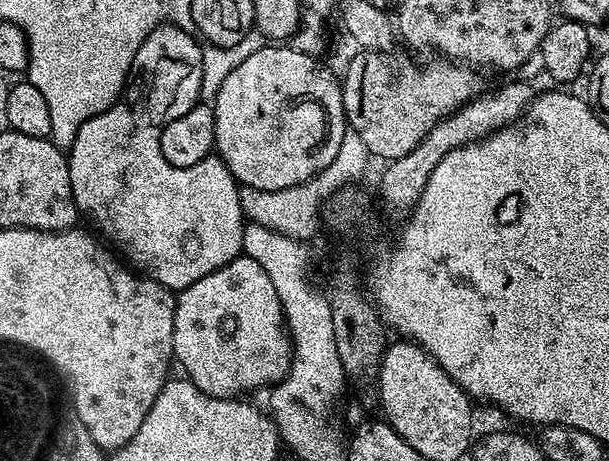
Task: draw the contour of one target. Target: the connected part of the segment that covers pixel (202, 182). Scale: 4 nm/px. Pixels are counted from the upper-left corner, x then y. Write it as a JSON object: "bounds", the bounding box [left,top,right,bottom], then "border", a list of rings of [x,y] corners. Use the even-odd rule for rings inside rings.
{"bounds":[67,24,245,292],"border":[[[160,24],[145,36],[133,56],[131,72],[121,97],[108,110],[81,124],[67,154],[69,184],[80,215],[84,219],[92,218],[99,225],[98,233],[136,271],[160,282],[172,292],[186,289],[240,257],[245,225],[239,199],[240,183],[219,157],[208,156],[189,168],[177,168],[161,156],[161,132],[165,124],[177,116],[185,116],[185,112],[200,101],[199,94],[204,93],[204,47],[195,43],[194,33],[187,33],[191,32],[182,26]]]}

